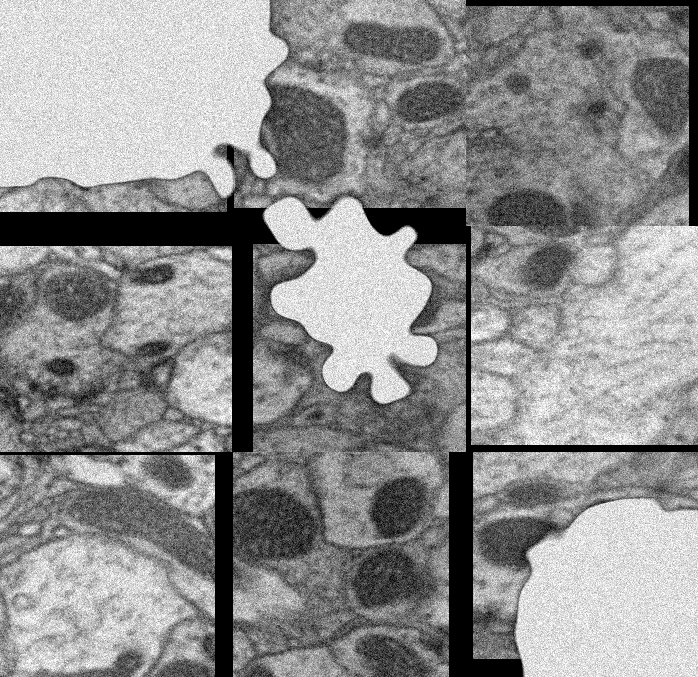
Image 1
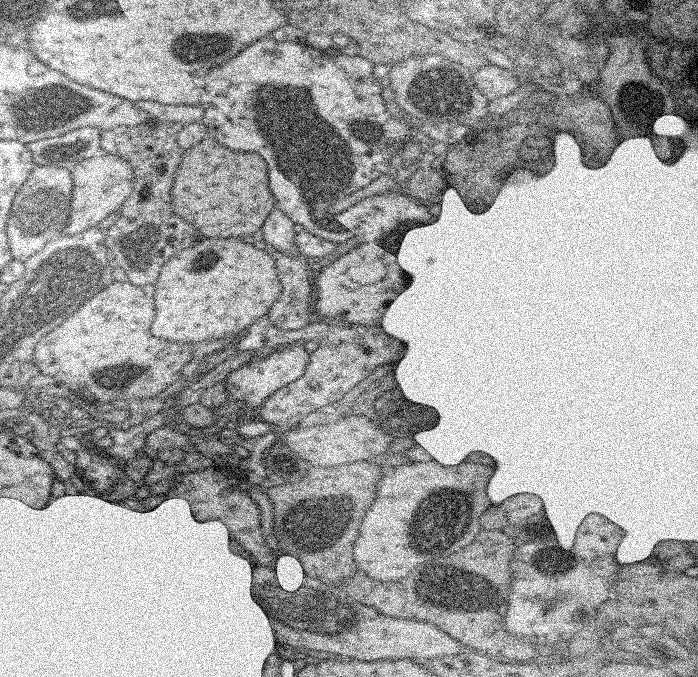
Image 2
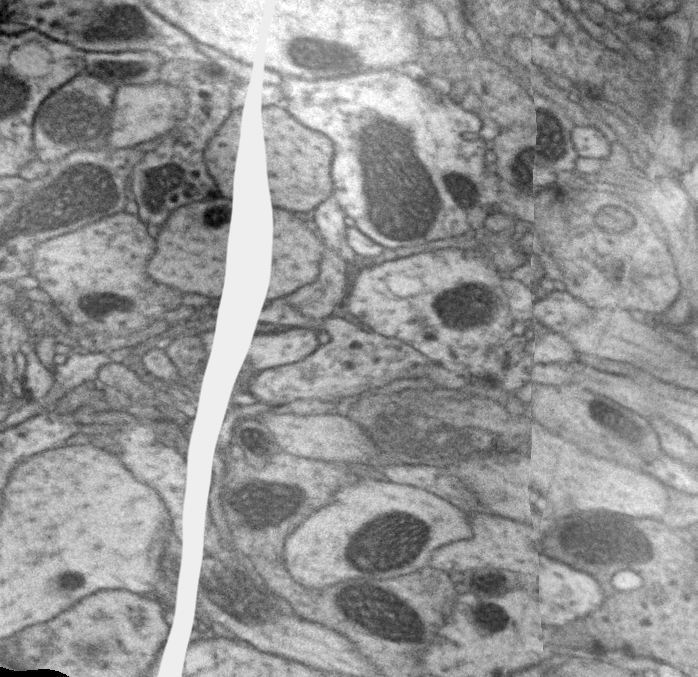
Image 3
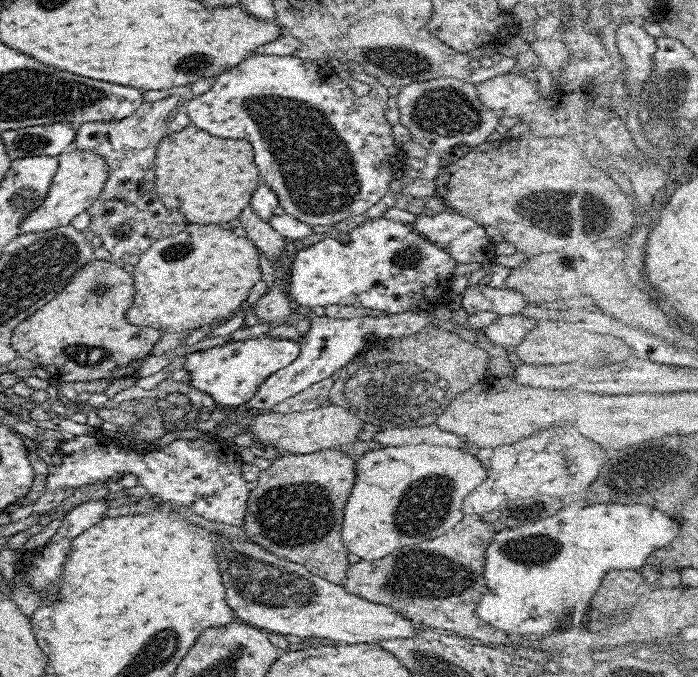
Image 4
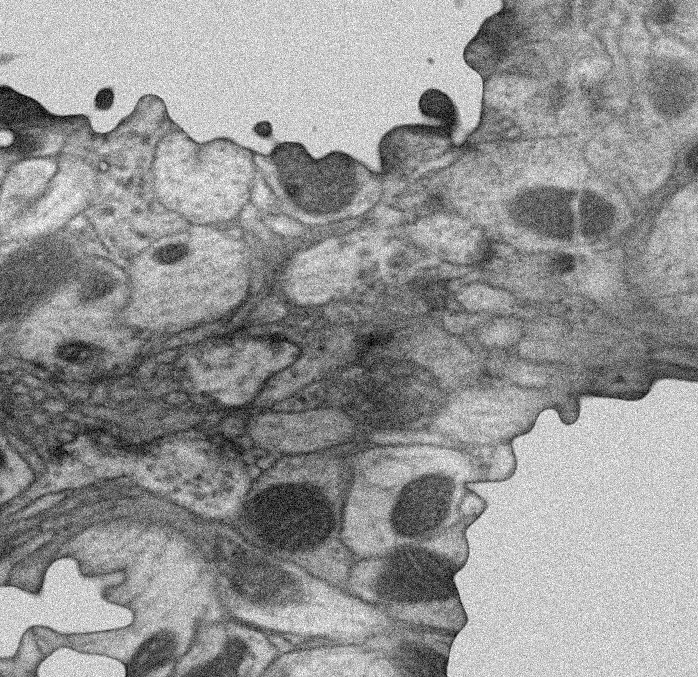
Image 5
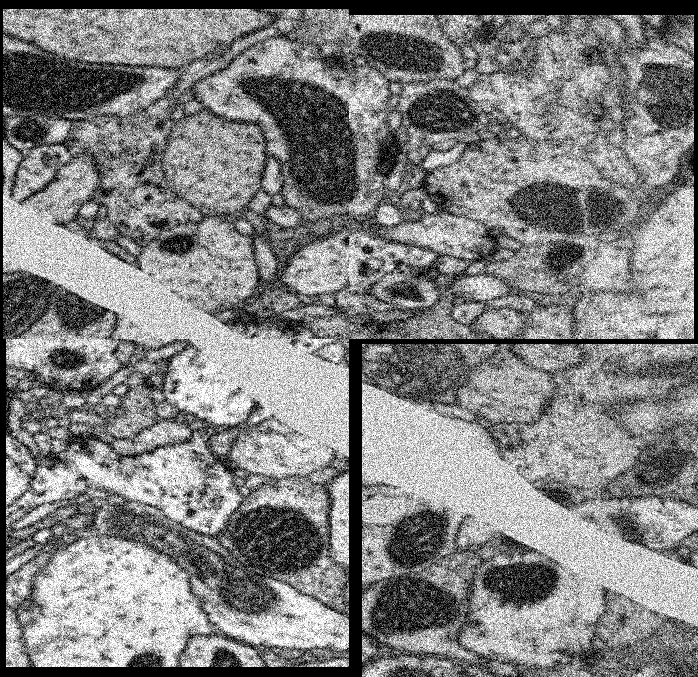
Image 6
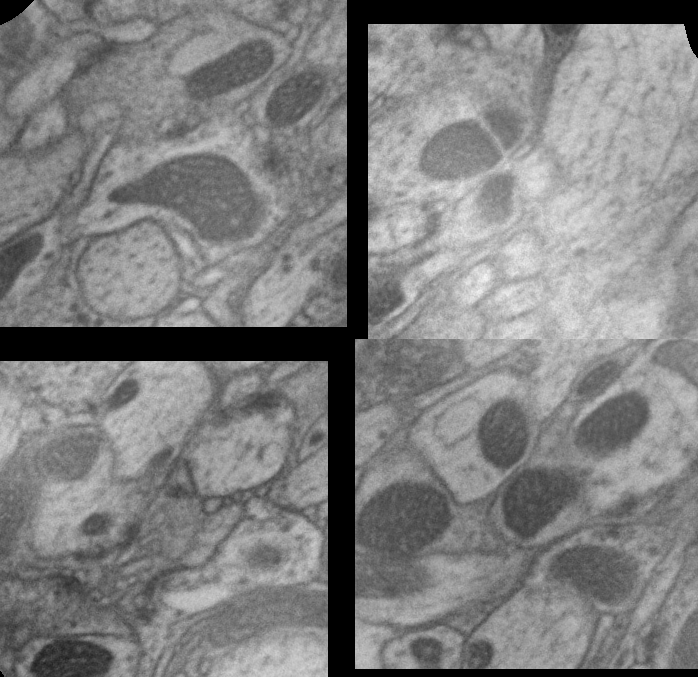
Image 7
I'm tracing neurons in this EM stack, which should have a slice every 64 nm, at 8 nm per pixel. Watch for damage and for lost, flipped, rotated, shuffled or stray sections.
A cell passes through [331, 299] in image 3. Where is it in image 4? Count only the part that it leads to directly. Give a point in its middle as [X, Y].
[276, 306]

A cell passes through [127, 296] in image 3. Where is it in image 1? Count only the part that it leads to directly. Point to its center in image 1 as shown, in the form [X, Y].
[56, 341]

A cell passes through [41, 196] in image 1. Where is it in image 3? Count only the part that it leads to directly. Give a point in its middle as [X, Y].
[146, 113]

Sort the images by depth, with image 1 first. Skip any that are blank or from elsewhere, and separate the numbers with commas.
1, 7, 6, 5, 4, 2, 3

